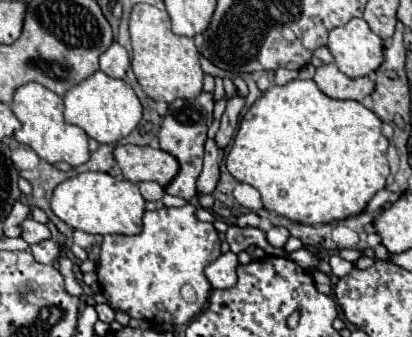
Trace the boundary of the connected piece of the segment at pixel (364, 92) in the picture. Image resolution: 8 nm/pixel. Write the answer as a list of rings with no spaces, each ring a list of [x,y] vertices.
[[[335,63],[331,65],[323,65],[317,69],[313,81],[317,83],[317,87],[333,97],[333,99],[355,99],[355,101],[363,101],[363,97],[371,95],[375,89],[375,83],[369,77],[347,77],[345,73],[341,73],[337,69]]]

